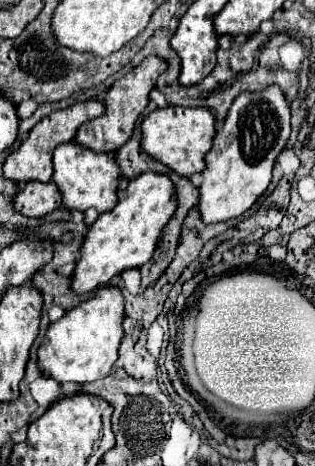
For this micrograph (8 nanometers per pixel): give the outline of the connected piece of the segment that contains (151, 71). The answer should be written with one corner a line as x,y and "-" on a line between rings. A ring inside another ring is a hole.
147,56
137,68
133,68
131,72
127,72
123,78
115,80
115,84
111,86
107,98
105,98
105,114
99,118
93,118
89,122
85,122
75,136
75,142
79,142
81,146
87,146
91,150
103,150
103,152
115,152
119,150
119,146
123,146
135,128
137,118
141,116
141,112
145,110
147,102
149,102
149,94
155,88
157,78
167,70
167,62
159,56

